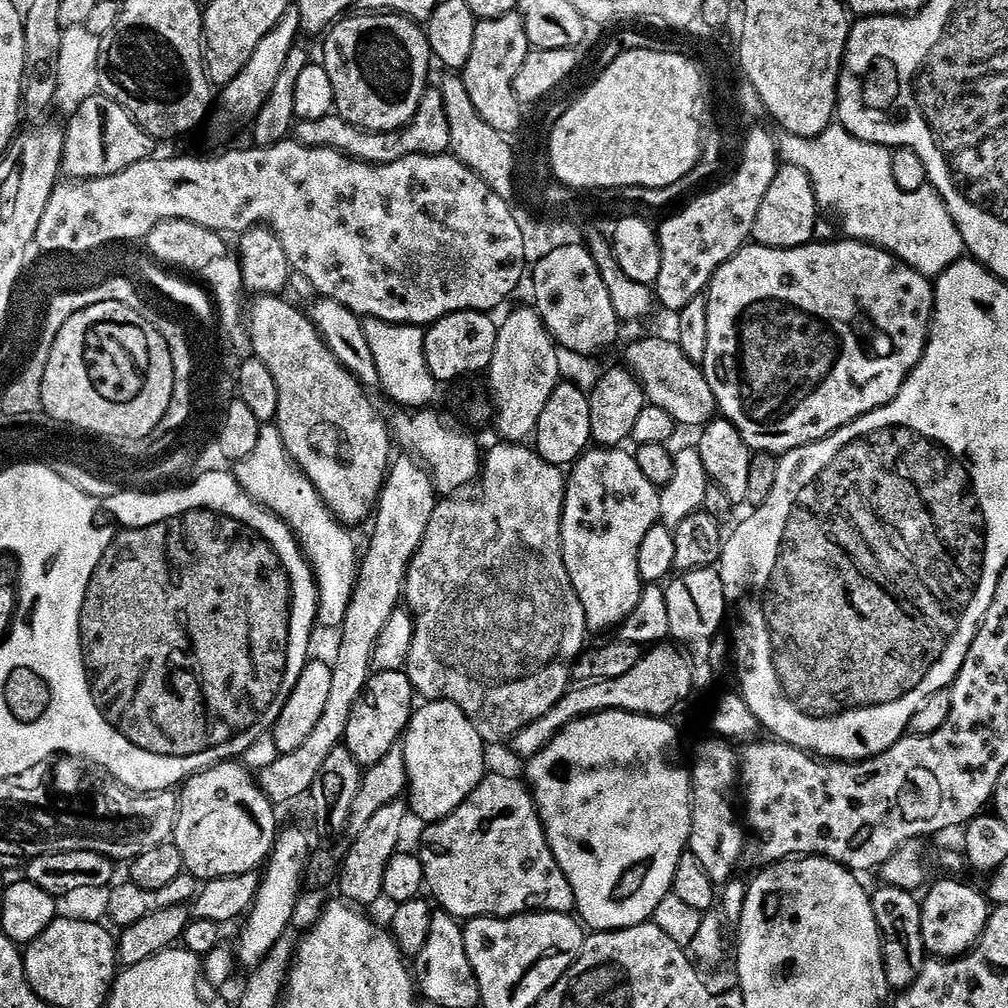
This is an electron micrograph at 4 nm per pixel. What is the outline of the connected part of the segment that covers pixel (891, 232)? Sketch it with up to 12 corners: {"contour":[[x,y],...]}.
{"contour":[[839,126],[785,135],[843,235],[923,276],[965,255],[935,188],[894,182],[892,152]]}

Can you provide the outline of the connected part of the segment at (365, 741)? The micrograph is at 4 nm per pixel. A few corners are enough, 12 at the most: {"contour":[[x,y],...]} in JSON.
{"contour":[[407,671],[368,677],[342,741],[361,766],[401,743],[414,711]]}

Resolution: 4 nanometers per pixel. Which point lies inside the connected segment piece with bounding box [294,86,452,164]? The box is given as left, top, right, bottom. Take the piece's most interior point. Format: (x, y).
(428, 132)

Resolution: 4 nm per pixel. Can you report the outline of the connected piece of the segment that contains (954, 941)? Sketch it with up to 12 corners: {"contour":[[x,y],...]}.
{"contour":[[944,878],[923,893],[922,942],[954,960],[988,925],[983,891]]}

